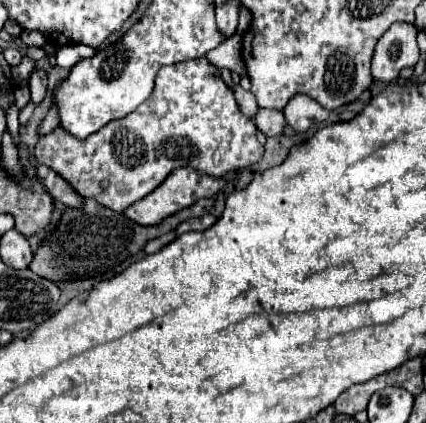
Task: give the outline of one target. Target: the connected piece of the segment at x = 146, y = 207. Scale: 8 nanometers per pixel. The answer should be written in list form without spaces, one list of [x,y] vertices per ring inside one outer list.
[[[190,167],[172,171],[172,173],[164,179],[164,183],[162,183],[160,187],[156,187],[150,195],[146,195],[144,199],[140,199],[138,203],[130,205],[130,207],[124,211],[124,215],[126,215],[130,221],[138,223],[138,225],[156,225],[156,223],[160,223],[162,219],[166,219],[168,215],[174,215],[176,211],[190,207],[192,203],[196,203],[196,201],[202,199],[202,197],[214,197],[214,195],[218,195],[220,189],[224,187],[224,183],[230,181],[234,175],[236,175],[236,173],[228,173],[228,175],[224,175],[222,179],[214,179],[214,177],[210,177],[210,175],[204,175],[204,173],[200,173],[200,171],[194,171],[194,169],[190,169]]]

